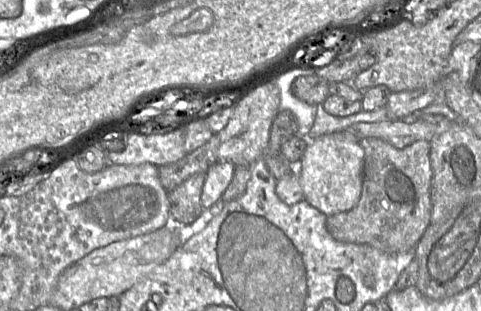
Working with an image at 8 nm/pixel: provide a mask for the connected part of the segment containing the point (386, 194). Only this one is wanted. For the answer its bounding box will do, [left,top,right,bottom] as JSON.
[327,137,431,254]

